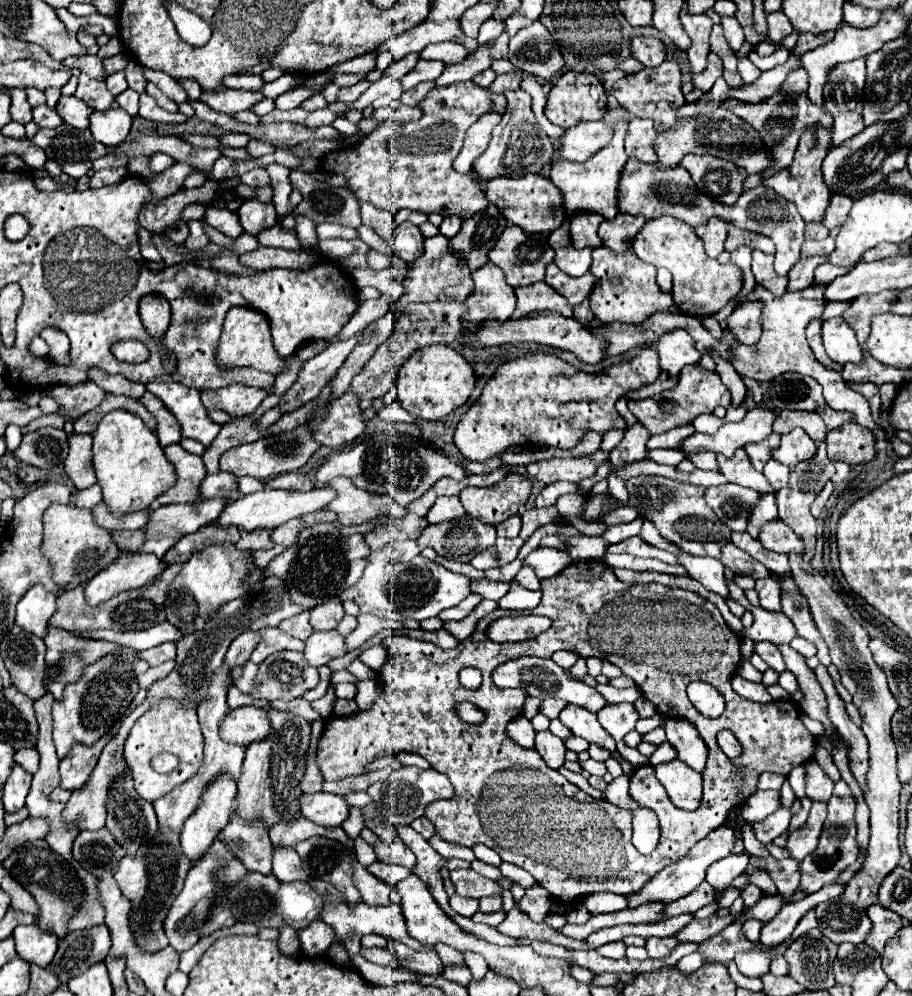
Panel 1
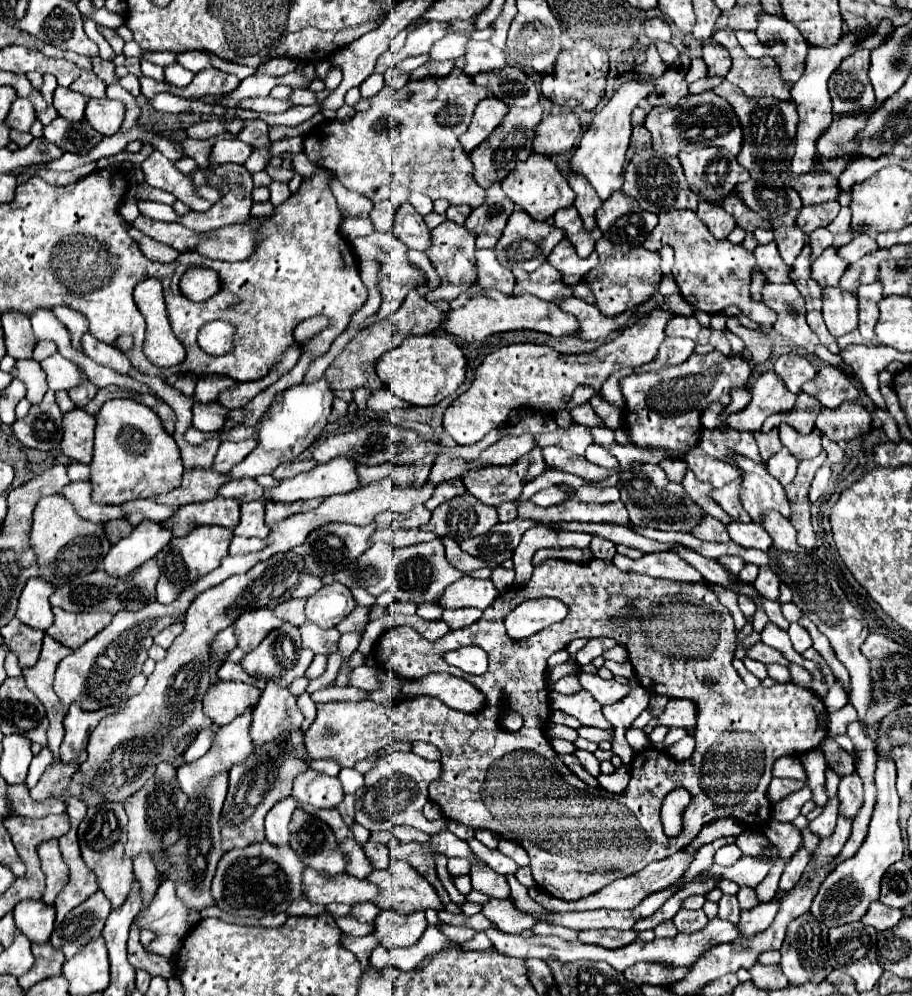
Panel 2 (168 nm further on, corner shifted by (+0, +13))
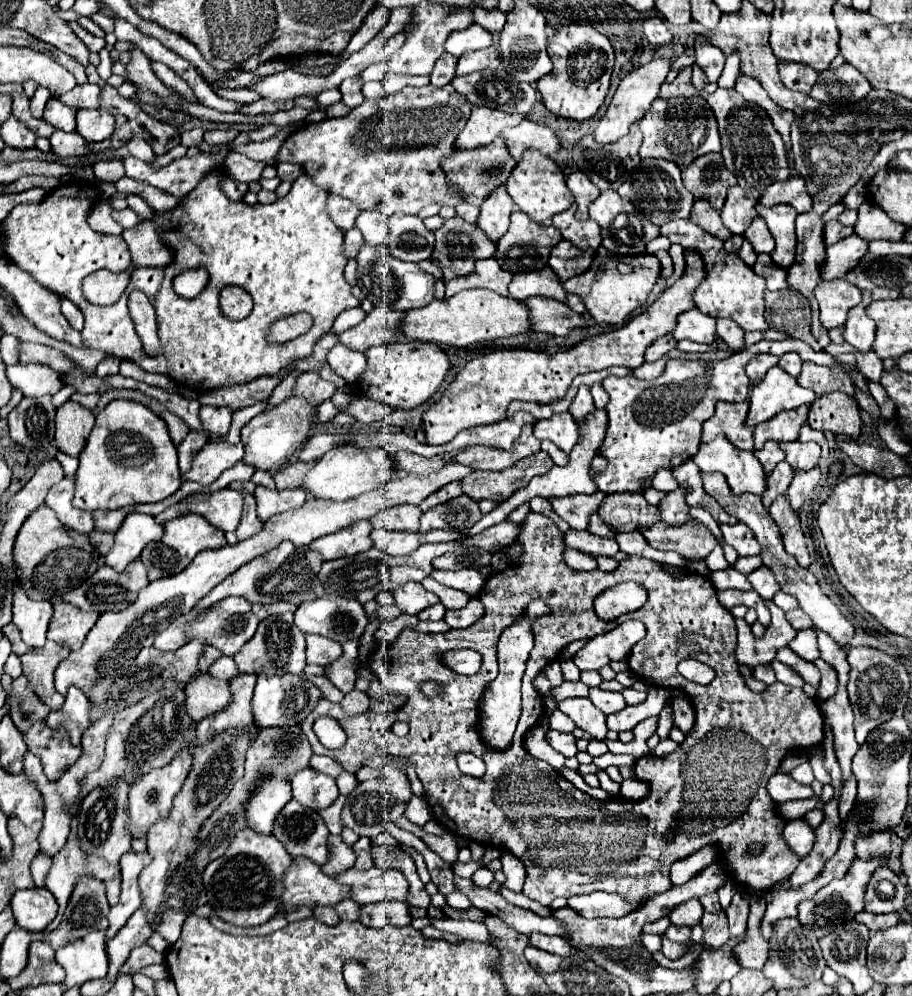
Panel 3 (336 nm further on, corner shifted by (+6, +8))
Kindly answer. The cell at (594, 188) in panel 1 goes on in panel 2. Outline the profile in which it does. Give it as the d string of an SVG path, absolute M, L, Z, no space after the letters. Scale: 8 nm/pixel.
M630 81L622 85L612 99L598 111L590 123L590 127L582 133L580 143L576 145L576 151L570 159L570 173L582 175L588 179L588 183L596 189L602 201L610 199L610 195L618 189L622 189L624 183L624 161L626 161L626 149L630 143L630 133L632 133L632 123L630 115L632 109L652 91L650 83L640 83L640 81Z

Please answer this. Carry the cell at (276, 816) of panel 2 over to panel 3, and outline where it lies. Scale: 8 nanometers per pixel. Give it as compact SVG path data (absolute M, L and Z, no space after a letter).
M280 776L262 778L246 800L246 824L256 832L272 834L274 818L290 798L292 790L288 780Z

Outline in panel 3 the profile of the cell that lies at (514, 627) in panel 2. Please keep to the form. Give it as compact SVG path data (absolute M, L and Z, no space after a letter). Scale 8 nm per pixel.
M532 600L526 616L522 620L518 620L518 624L512 624L510 628L506 628L506 632L500 636L498 642L498 664L500 664L500 672L494 678L494 682L486 688L482 700L480 700L480 736L482 740L494 748L494 750L506 750L512 742L518 718L520 718L520 684L522 684L522 676L524 676L524 668L526 668L526 660L530 656L530 650L534 646L534 634L532 634L532 622L534 616L542 616L542 612L546 612L546 604Z

